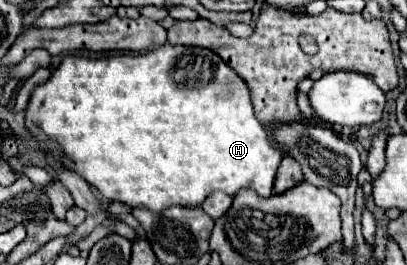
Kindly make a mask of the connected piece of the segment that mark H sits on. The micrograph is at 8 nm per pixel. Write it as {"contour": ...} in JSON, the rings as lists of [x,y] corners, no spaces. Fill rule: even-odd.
{"contour":[[[163,44],[147,54],[95,60],[65,56],[49,80],[33,88],[25,110],[25,128],[39,142],[42,132],[55,140],[71,160],[60,160],[62,165],[75,168],[107,200],[117,200],[131,208],[143,206],[153,212],[169,206],[201,206],[215,190],[233,196],[241,188],[253,188],[267,198],[273,194],[275,172],[283,160],[281,150],[273,146],[271,136],[253,114],[247,84],[215,52],[195,46]]]}

